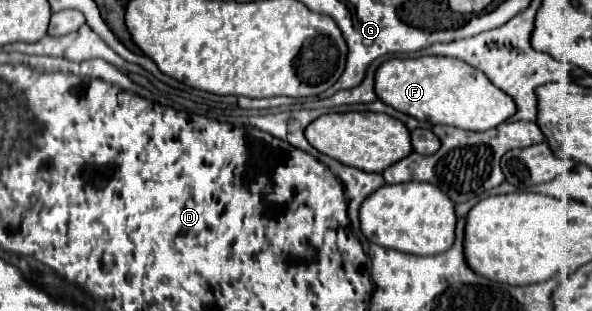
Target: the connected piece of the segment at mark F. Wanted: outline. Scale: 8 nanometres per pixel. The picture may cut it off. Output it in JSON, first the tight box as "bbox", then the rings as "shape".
{"bbox":[374,57,516,131],"shape":[[[394,57],[378,67],[374,79],[374,91],[382,103],[430,125],[442,123],[466,131],[486,131],[504,123],[516,111],[510,95],[488,83],[482,71],[454,57]]]}

